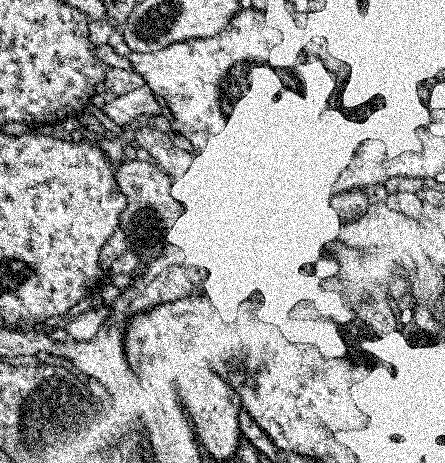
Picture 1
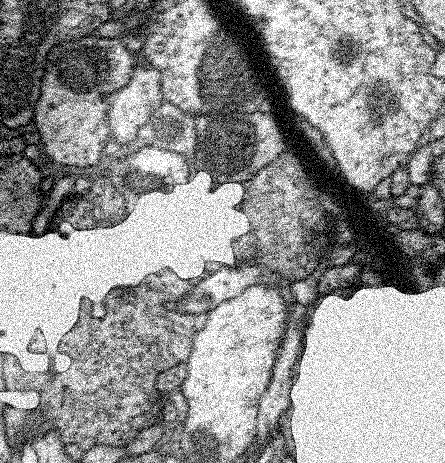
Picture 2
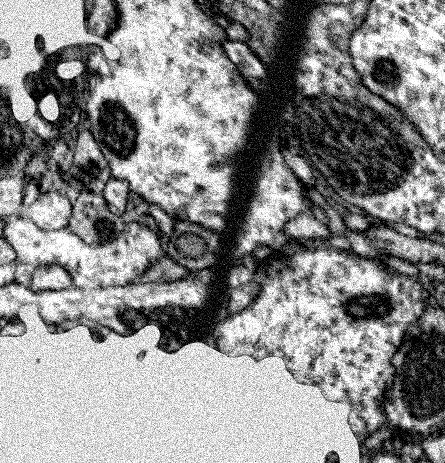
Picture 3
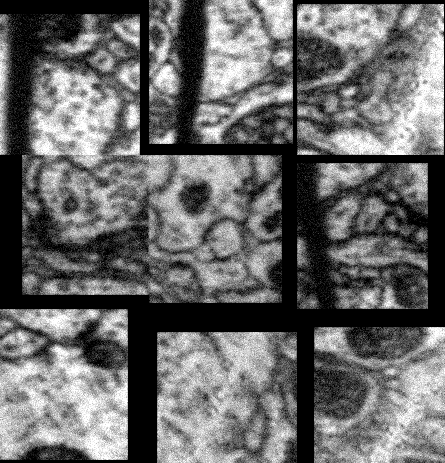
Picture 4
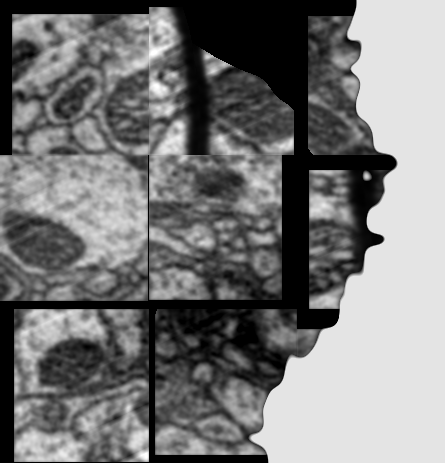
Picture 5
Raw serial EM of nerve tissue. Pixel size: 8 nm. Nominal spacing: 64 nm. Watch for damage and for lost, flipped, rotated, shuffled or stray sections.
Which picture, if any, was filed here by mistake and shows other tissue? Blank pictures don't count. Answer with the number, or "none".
2

